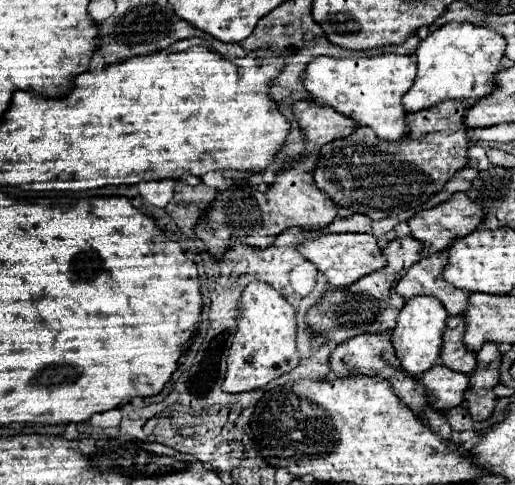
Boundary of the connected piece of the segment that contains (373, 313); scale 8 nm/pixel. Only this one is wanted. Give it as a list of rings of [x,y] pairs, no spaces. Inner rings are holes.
[[[396,238],[390,240],[382,248],[382,256],[386,258],[386,266],[356,280],[354,284],[346,288],[332,288],[328,294],[320,298],[318,304],[314,304],[306,314],[306,324],[310,326],[314,338],[312,338],[312,352],[316,352],[322,344],[334,342],[342,344],[354,336],[360,334],[384,334],[390,332],[396,320],[396,314],[400,312],[400,306],[404,306],[404,298],[400,298],[394,290],[396,282],[402,278],[404,270],[412,266],[412,262],[420,260],[420,242],[414,238]]]

